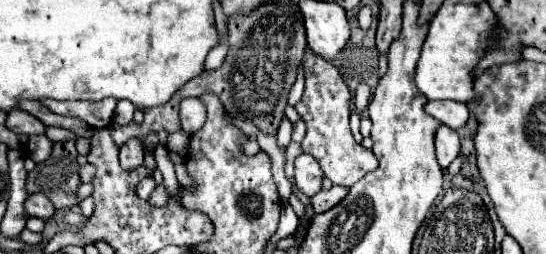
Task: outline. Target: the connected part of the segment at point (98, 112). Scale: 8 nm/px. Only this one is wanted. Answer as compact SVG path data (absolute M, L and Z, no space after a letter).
M108 97L102 101L56 101L56 99L42 99L44 107L58 115L70 115L84 121L92 129L102 129L112 123L112 115L116 109L116 99Z

